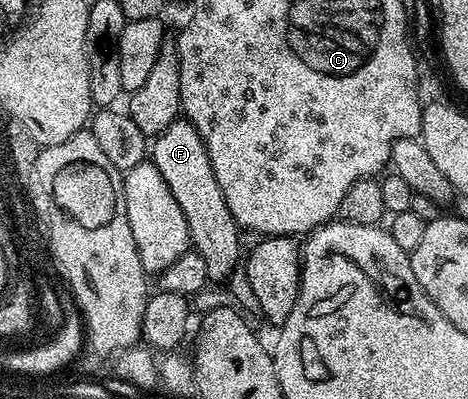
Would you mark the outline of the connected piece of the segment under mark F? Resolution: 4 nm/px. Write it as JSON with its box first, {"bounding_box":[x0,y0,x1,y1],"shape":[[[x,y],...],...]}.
{"bounding_box":[152,120,244,284],"shape":[[[185,120],[168,124],[168,128],[153,139],[152,161],[164,176],[172,196],[176,196],[176,204],[180,204],[180,212],[184,212],[184,220],[188,220],[190,245],[204,260],[207,279],[214,284],[226,284],[234,269],[237,266],[239,269],[244,246],[242,250],[242,242],[238,239],[240,227],[224,200],[224,192],[220,192],[220,184],[216,180],[216,172],[212,172],[212,160],[208,160],[200,132]]]}

